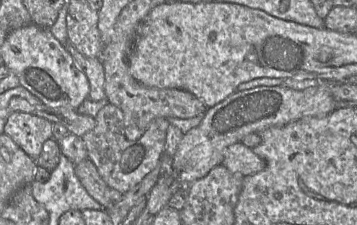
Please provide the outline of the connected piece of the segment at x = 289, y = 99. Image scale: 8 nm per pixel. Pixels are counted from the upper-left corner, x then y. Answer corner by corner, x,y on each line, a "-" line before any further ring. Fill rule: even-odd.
321,81
316,87
305,90
294,90
285,86
258,86
248,90
236,91
219,104
208,108
202,122
183,134
181,142
172,157
172,168
181,186
189,186
196,180
206,176
210,170
221,165
226,148
240,142
246,135
261,133
270,127
285,126
301,119
317,118
329,115
336,109
332,96
335,83

